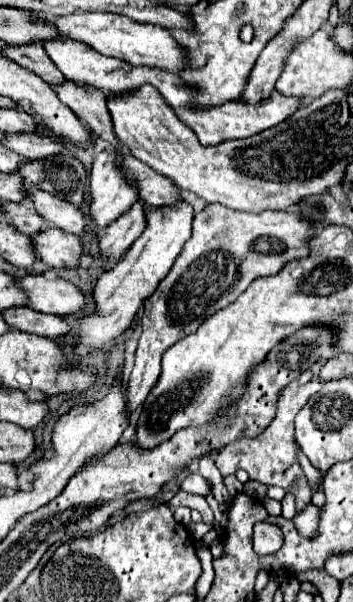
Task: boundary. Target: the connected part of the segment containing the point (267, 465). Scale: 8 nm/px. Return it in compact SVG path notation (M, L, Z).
M312 376L312 380L304 386L292 382L288 384L288 388L284 388L284 392L280 392L280 400L278 400L278 410L276 416L272 420L272 424L260 434L260 436L240 436L240 440L228 444L228 448L222 448L222 452L216 458L216 466L222 472L222 476L234 474L238 468L246 470L250 474L252 480L258 480L266 486L282 486L282 488L290 488L294 482L298 482L298 492L296 492L296 510L302 510L310 498L312 492L308 488L308 482L304 478L304 472L296 460L296 448L294 448L294 416L296 412L308 402L308 398L312 394L316 394L320 388L324 386L324 382L320 380L320 376Z

